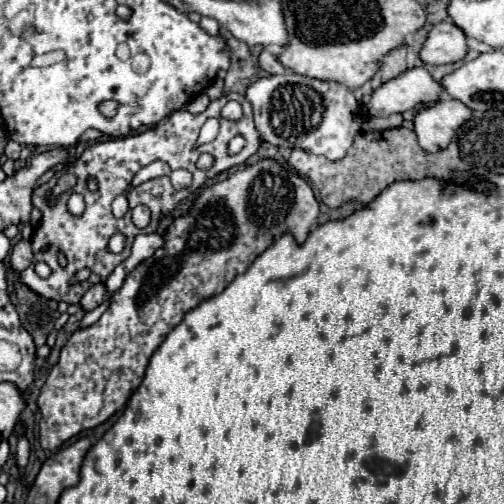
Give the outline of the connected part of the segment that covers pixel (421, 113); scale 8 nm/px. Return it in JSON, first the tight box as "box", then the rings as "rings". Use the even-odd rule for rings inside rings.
{"box":[414,100,472,152],"rings":[[[442,100],[432,108],[418,108],[414,118],[418,144],[426,152],[444,150],[456,136],[456,130],[470,118],[472,110],[458,100]]]}

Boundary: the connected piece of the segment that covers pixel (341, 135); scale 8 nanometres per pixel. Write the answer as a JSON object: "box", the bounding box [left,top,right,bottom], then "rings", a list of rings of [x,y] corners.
{"box":[244,72,364,162],"rings":[[[294,72],[258,78],[246,86],[244,96],[252,104],[254,126],[260,134],[260,142],[268,142],[278,148],[300,148],[326,156],[332,162],[346,156],[364,122],[364,112],[352,90],[338,82],[316,80]]]}

